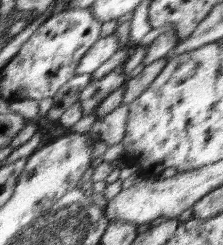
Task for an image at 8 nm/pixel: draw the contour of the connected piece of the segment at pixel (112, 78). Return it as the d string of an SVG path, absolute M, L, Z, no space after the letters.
M119 64L113 72L109 72L107 76L100 78L96 82L90 82L80 93L78 101L81 103L82 116L87 116L96 111L97 105L119 88L124 82L123 64Z

